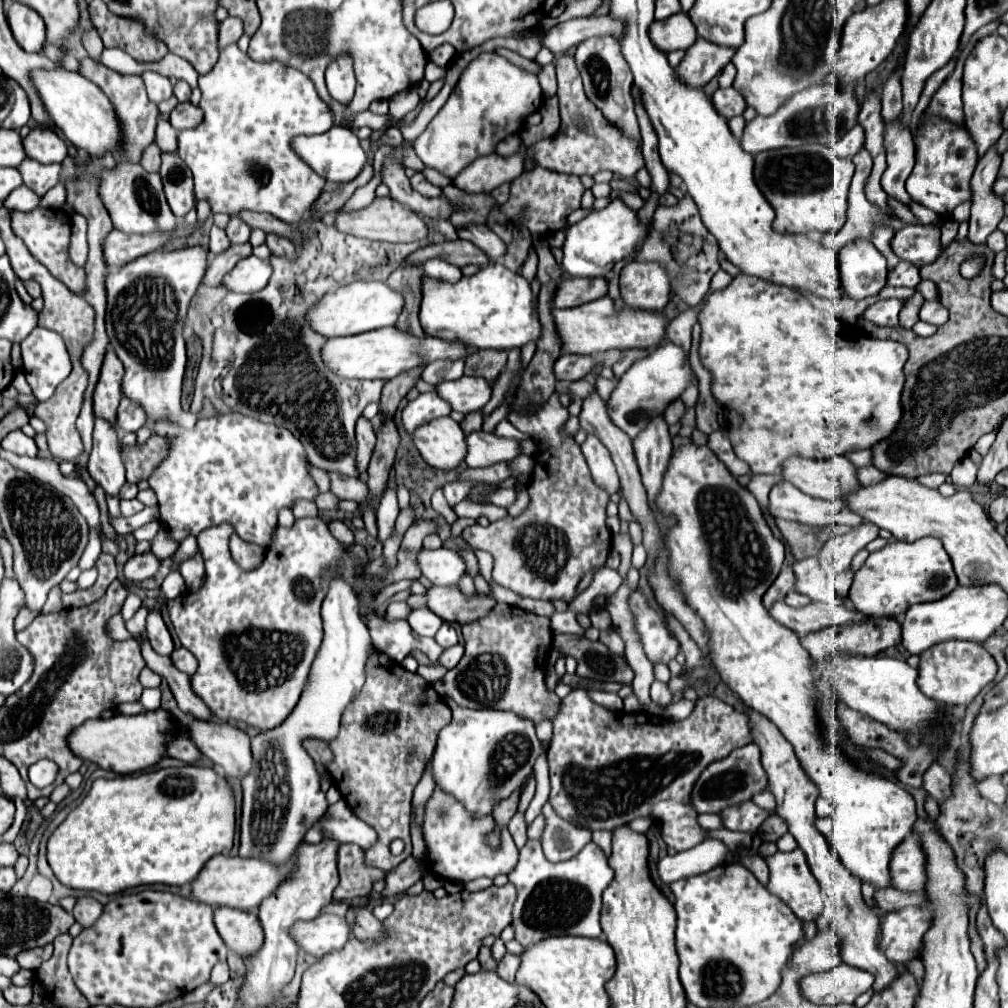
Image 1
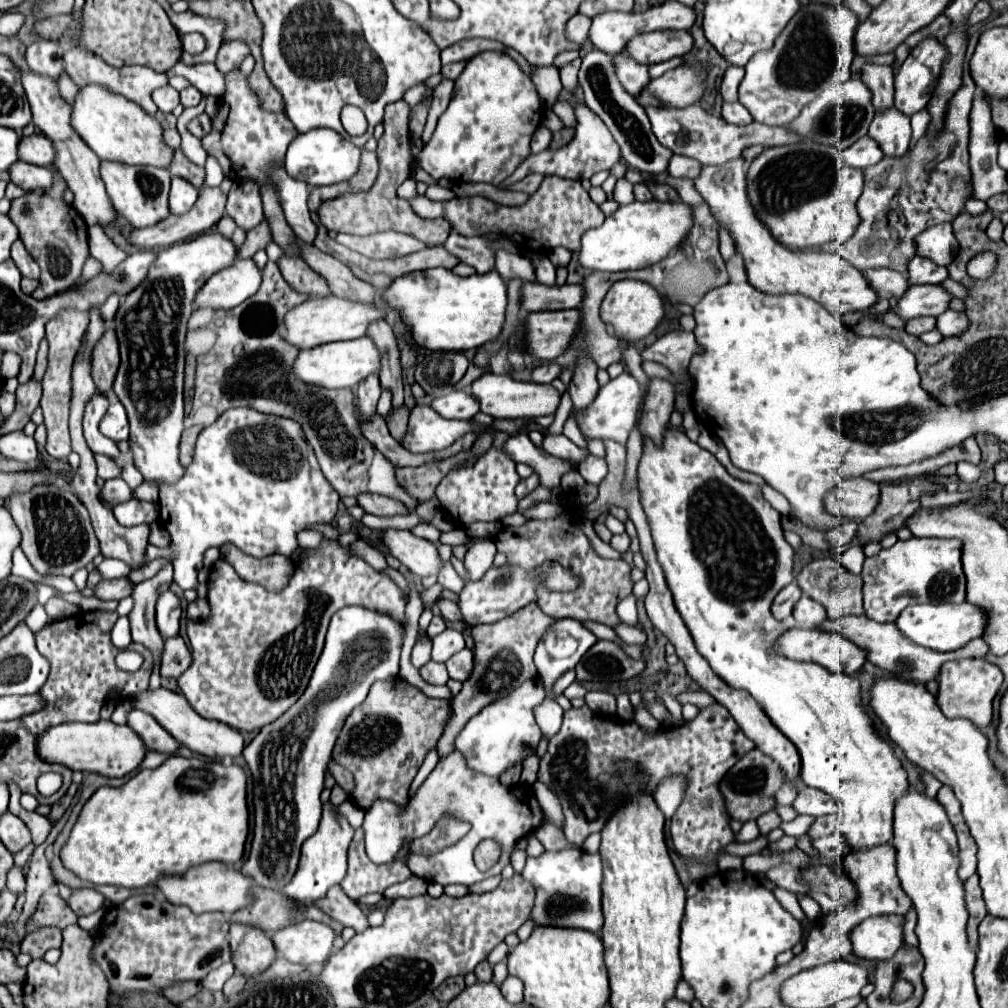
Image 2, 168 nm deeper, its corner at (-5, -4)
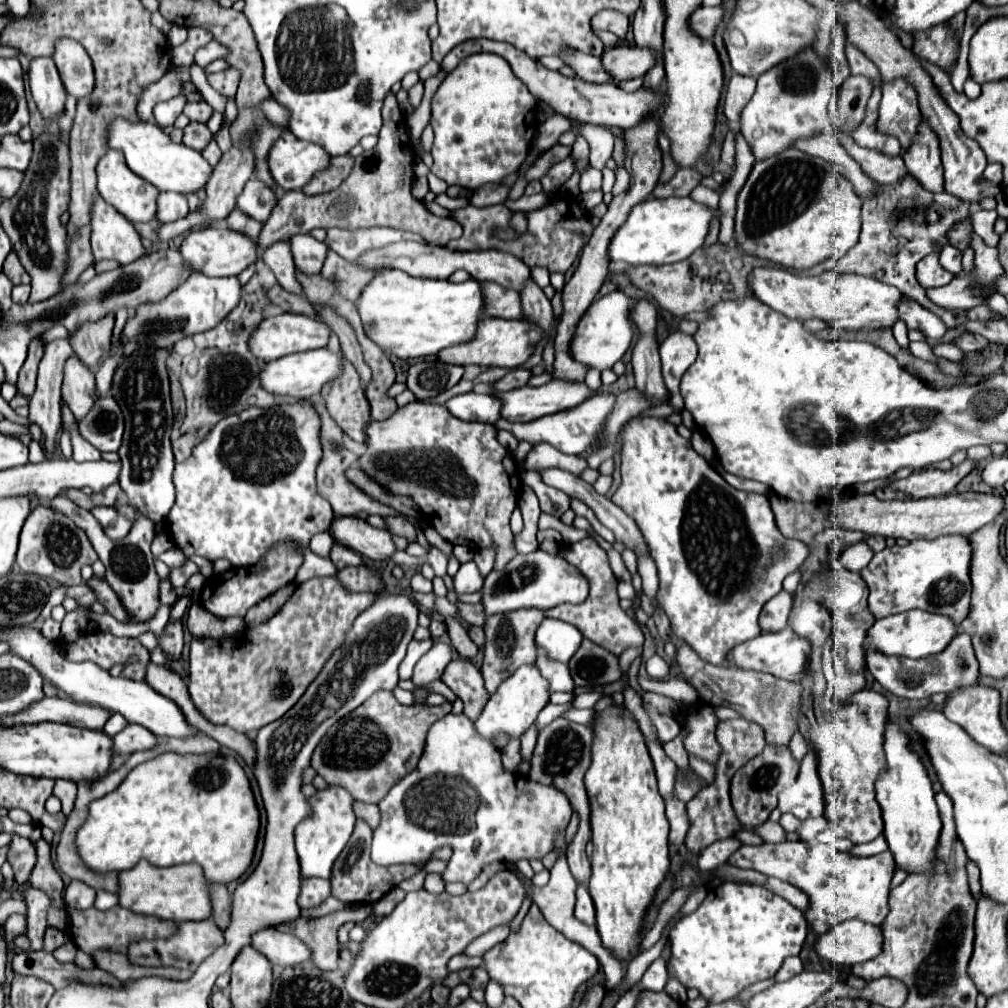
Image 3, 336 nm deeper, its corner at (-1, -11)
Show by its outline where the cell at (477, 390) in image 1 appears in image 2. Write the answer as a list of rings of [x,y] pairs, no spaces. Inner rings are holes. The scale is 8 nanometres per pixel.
[[[483,374],[479,380],[473,382],[469,392],[479,400],[481,412],[491,414],[495,418],[539,418],[539,416],[551,416],[559,408],[561,402],[561,392],[557,392],[551,384],[535,384],[535,382],[521,382],[511,376],[501,376],[501,374]]]

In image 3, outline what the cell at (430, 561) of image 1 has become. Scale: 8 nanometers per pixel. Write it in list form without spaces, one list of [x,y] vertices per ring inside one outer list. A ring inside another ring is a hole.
[[[357,517],[335,519],[331,523],[331,531],[341,545],[361,553],[371,561],[387,561],[393,557],[393,553],[397,553],[389,531],[371,527],[369,523]]]

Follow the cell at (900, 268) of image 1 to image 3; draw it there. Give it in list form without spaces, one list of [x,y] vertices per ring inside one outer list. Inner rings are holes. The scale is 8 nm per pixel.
[[[931,253],[923,257],[923,261],[917,263],[917,281],[921,287],[943,287],[947,285],[955,275],[949,271],[943,271],[937,261],[937,253]]]

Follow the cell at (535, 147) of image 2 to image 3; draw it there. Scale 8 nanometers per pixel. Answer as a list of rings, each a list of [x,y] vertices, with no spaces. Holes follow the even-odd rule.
[[[555,113],[553,117],[549,117],[549,119],[539,127],[539,131],[537,131],[537,135],[535,135],[535,143],[533,143],[535,151],[539,151],[539,153],[549,151],[553,145],[557,145],[559,135],[561,135],[563,131],[567,131],[567,129],[571,129],[571,121],[569,121],[567,117],[559,115],[559,113]]]

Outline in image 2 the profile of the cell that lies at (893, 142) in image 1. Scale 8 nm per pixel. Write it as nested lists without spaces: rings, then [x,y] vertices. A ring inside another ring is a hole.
[[[895,108],[877,110],[869,128],[869,136],[877,140],[877,144],[887,156],[899,158],[907,152],[911,142],[909,118]]]

